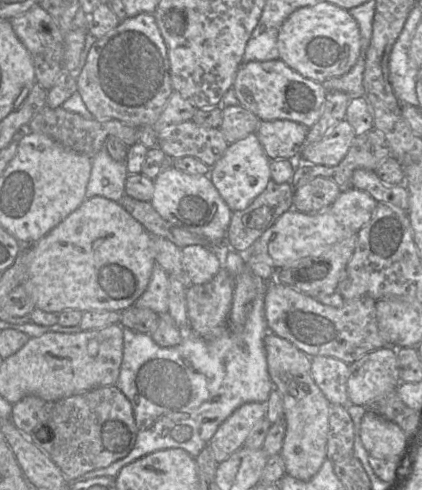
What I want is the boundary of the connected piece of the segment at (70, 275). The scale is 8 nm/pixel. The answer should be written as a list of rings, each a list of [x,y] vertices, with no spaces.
[[[94,196],[85,199],[84,202],[62,222],[54,227],[48,234],[40,240],[29,245],[29,267],[23,285],[26,292],[34,301],[35,307],[49,313],[60,313],[64,310],[85,311],[123,311],[132,306],[142,295],[149,283],[155,260],[151,254],[151,234],[135,220],[119,202],[115,202],[102,196]]]

